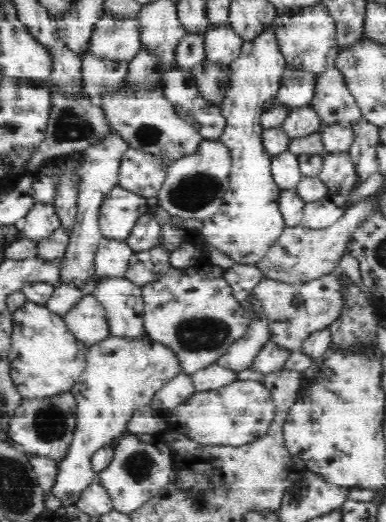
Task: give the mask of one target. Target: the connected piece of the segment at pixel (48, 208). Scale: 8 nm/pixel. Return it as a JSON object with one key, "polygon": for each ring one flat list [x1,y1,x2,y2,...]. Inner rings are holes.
{"polygon":[[51,201,35,203,35,207,28,213,26,219,27,224,22,234,37,242,62,226,59,212]]}

